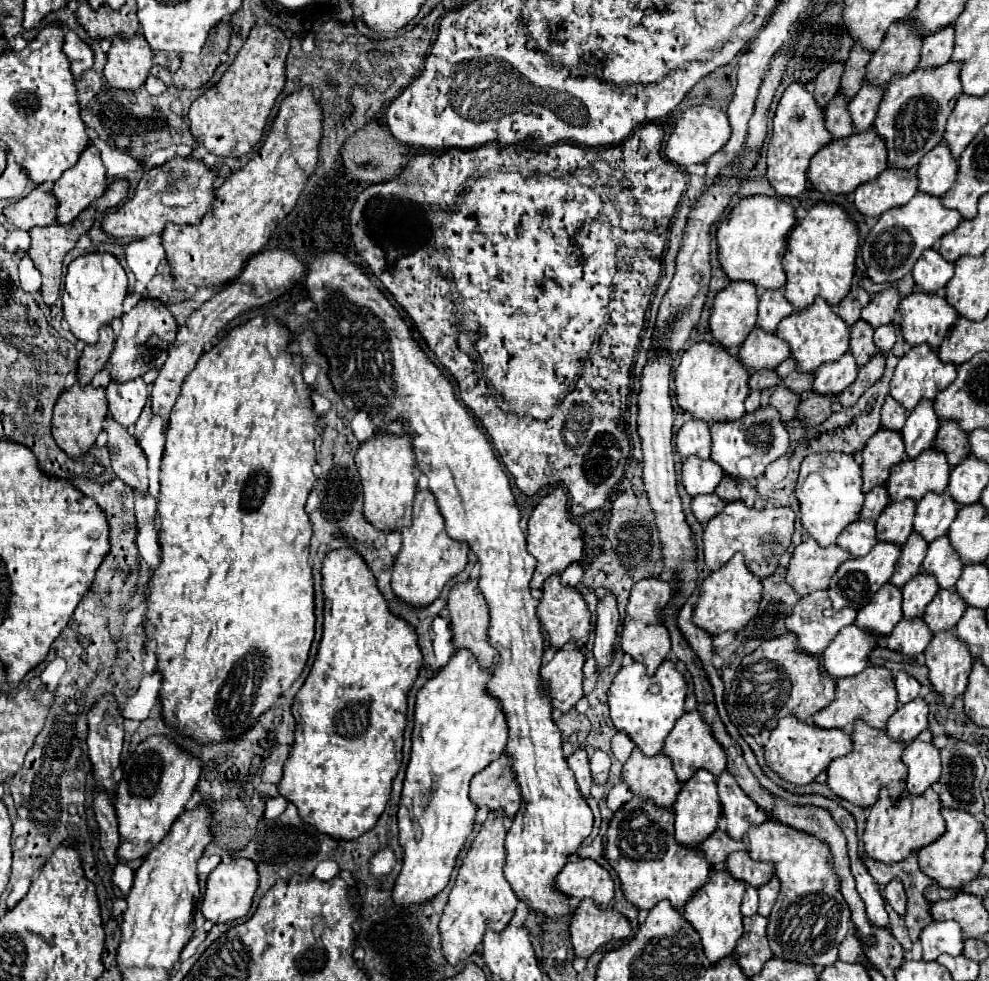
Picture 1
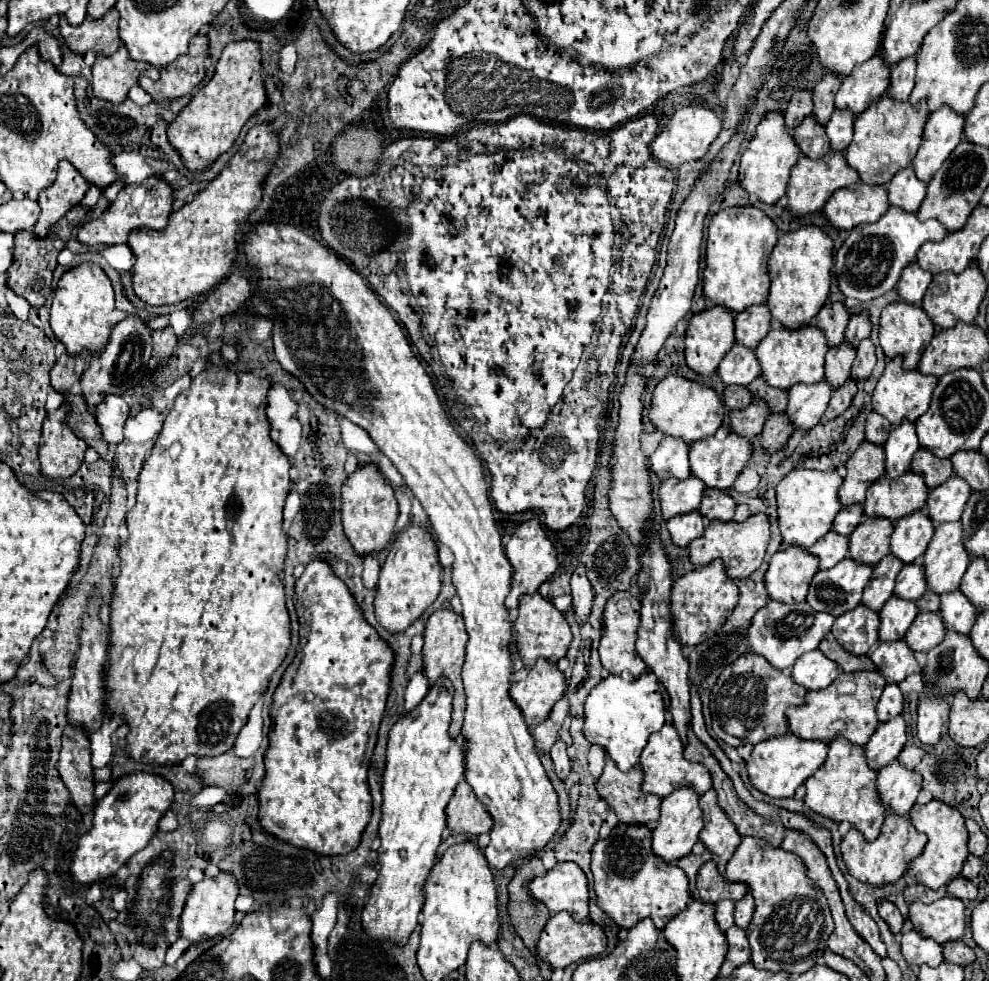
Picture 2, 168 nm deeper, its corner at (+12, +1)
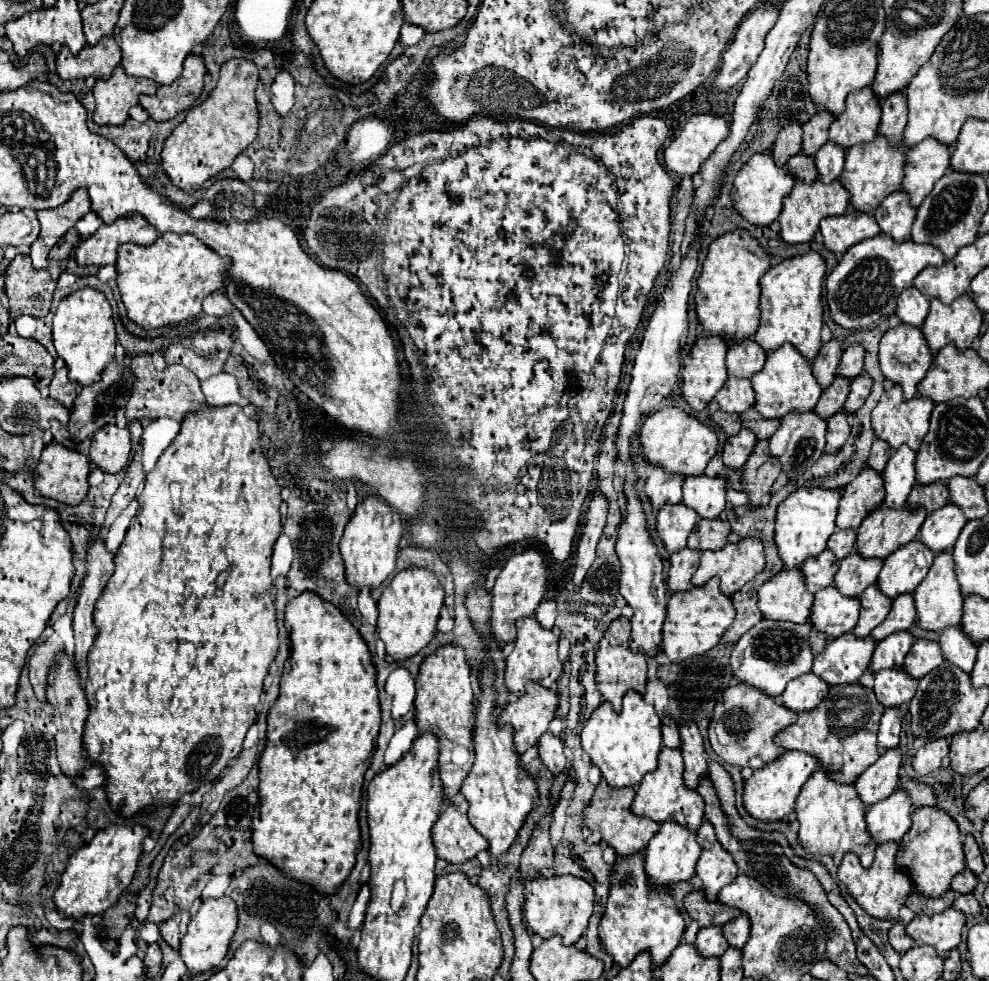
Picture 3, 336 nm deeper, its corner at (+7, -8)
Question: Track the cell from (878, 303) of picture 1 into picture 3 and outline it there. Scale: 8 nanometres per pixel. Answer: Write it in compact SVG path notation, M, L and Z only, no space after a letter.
M852 343L846 347L836 373L848 379L854 379L856 375L862 373L862 369L864 369L864 347Z

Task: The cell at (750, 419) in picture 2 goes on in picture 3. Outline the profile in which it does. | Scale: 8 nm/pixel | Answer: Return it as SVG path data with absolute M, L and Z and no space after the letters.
M742 429L738 435L728 437L728 441L724 443L722 449L722 461L726 467L738 469L746 463L748 455L752 453L756 445L756 437L752 437L752 433L748 433L748 429Z

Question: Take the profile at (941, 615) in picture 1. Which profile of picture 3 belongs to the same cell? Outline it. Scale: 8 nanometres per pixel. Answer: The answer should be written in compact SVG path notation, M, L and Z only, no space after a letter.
M916 639L902 667L914 679L922 679L926 673L936 669L936 665L940 665L942 661L944 661L944 655L940 653L940 645L936 645L936 641Z

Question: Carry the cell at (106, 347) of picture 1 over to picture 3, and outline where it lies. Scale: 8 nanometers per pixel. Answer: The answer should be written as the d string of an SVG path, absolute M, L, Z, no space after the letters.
M60 369L54 373L54 379L50 383L50 397L60 401L64 407L72 407L76 395L80 393L80 383L68 379L68 369Z

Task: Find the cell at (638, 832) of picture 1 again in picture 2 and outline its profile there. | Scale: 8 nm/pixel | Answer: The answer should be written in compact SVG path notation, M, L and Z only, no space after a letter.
M617 824L609 838L593 846L591 872L595 878L597 906L625 930L645 918L651 918L655 928L663 930L665 924L689 904L689 880L685 872L675 864L663 864L663 860L651 852L649 828L627 828L627 824Z

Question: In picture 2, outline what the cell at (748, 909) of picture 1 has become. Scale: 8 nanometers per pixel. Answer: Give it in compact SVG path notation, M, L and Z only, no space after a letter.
M723 900L723 904L715 904L715 922L723 932L733 926L733 908L733 900Z

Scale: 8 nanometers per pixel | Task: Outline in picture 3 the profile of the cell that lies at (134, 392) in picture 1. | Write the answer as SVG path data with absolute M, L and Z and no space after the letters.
M116 423L98 429L92 437L90 459L108 473L118 473L130 459L130 429Z

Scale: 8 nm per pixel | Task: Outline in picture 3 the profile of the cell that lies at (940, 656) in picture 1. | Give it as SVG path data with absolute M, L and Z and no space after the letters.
M940 737L936 741L926 741L924 747L920 747L912 759L912 767L916 771L916 777L926 777L928 773L936 771L942 765L942 759L948 755L948 739Z

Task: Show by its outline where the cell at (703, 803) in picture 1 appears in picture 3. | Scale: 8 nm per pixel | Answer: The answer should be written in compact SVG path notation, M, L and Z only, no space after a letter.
M664 821L660 825L658 835L654 835L644 851L646 857L646 873L656 885L672 885L678 881L688 881L694 875L696 861L700 857L702 849L700 843L696 841L696 833L690 829L684 829L684 825L676 825L674 821Z

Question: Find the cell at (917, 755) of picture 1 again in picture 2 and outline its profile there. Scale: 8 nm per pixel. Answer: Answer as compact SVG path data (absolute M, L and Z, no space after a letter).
M899 760L881 768L877 776L877 794L887 814L903 816L911 810L921 790L921 776L915 770L907 770Z

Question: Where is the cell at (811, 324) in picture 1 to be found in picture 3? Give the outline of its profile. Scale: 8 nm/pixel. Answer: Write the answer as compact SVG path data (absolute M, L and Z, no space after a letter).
M782 345L780 349L768 353L764 369L752 377L752 387L756 391L756 409L766 417L784 417L788 411L810 411L820 399L820 385L812 373L812 363L806 357L800 357L800 351L792 345Z

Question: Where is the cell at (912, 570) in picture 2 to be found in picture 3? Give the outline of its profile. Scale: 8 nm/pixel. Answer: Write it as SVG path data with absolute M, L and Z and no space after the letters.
M904 593L904 597L898 597L894 601L888 617L870 635L872 635L872 639L880 641L894 631L908 629L914 621L916 621L916 607L912 605L912 593Z

